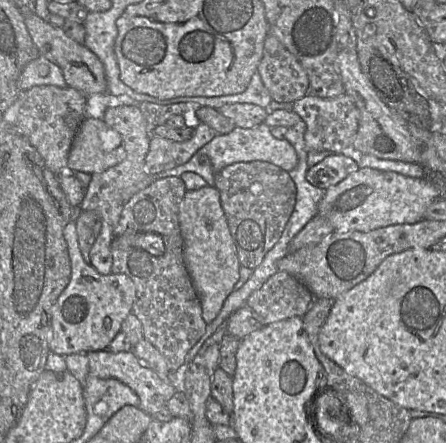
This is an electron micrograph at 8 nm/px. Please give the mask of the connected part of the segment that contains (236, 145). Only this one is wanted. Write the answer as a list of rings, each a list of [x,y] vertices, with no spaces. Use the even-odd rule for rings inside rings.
[[[262,123],[252,128],[241,128],[236,126],[227,134],[217,134],[210,142],[200,148],[187,163],[152,175],[153,182],[157,179],[169,176],[180,177],[184,172],[194,172],[206,181],[207,186],[214,186],[214,174],[217,171],[233,163],[250,161],[266,161],[288,172],[298,163],[296,151],[285,138],[275,138],[271,134],[270,128],[270,126]],[[202,155],[209,157],[209,164],[203,165],[200,163]]]

